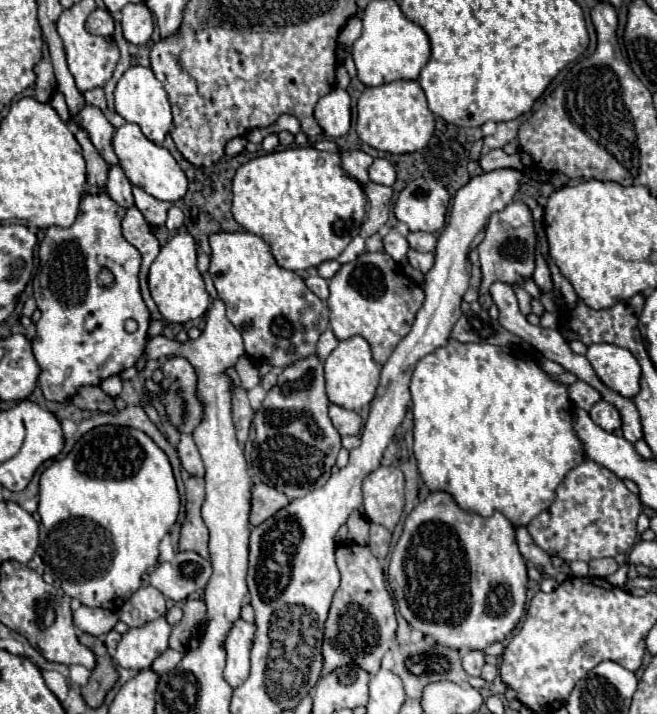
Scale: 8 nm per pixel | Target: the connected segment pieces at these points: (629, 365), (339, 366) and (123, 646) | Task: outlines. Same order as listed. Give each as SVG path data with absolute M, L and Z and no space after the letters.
M594 343L588 347L586 359L590 361L598 379L622 397L632 399L640 385L640 365L628 349L610 343Z
M360 335L338 343L338 347L324 361L324 373L326 373L328 399L340 407L354 409L354 411L358 411L360 407L368 405L374 399L374 393L376 393L376 387L380 381L380 369L372 359L370 345Z
M156 619L144 627L130 629L122 635L122 641L116 647L114 661L132 671L150 669L154 659L168 649L168 637L172 627L166 619Z

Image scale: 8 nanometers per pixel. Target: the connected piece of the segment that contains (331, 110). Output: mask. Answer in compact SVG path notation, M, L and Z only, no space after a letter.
M332 89L314 109L318 125L328 137L342 137L350 129L350 95L346 89Z

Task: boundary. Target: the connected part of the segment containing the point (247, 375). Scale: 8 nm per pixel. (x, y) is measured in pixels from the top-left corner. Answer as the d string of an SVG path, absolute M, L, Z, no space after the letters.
M242 355L238 361L236 361L236 371L240 375L240 381L242 381L242 387L246 391L250 391L252 387L256 387L260 383L260 375L258 375L258 367L252 363L250 357Z

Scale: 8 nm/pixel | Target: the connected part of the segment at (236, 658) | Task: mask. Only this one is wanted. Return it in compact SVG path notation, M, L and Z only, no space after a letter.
M238 619L230 633L226 635L224 649L226 649L226 681L232 687L238 687L246 681L250 673L250 647L254 639L256 627Z

